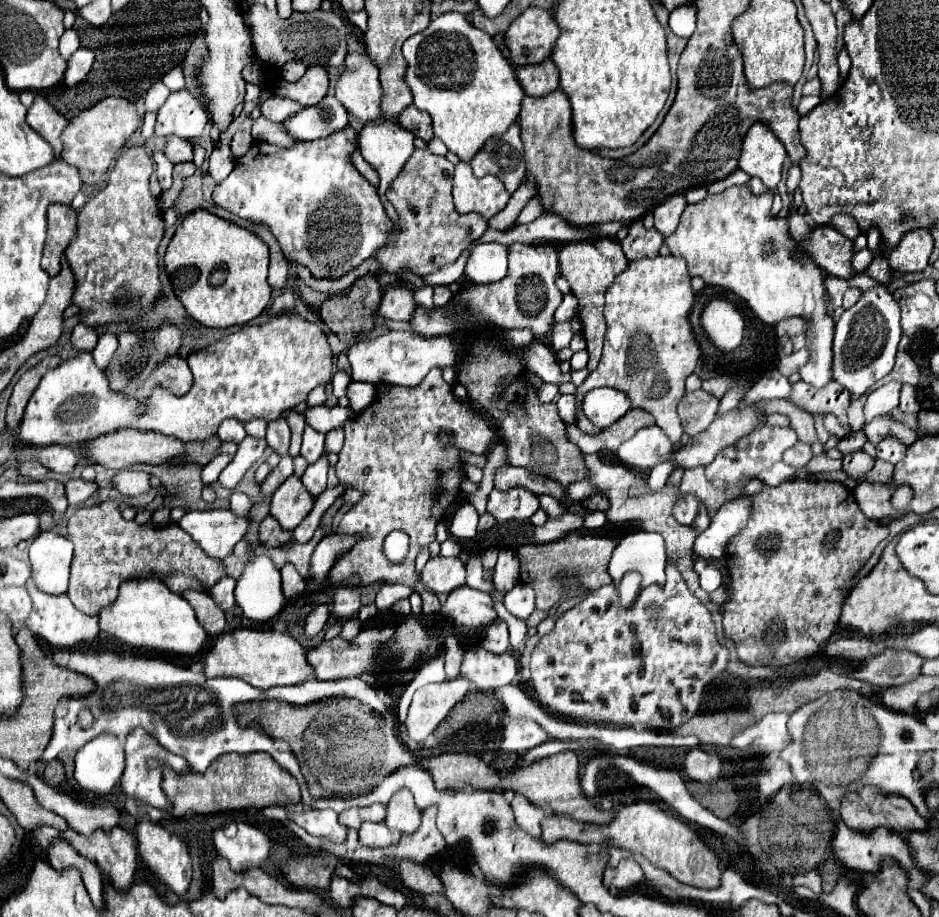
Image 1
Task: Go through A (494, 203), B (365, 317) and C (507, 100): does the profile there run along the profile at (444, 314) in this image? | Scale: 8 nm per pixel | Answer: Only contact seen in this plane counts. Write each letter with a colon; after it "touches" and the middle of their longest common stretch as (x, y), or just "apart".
A: apart
B: apart
C: apart

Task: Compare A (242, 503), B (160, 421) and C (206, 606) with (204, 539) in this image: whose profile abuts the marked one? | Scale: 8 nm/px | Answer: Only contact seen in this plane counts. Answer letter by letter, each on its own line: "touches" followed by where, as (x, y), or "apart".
A: touches (236, 513)
B: apart
C: apart

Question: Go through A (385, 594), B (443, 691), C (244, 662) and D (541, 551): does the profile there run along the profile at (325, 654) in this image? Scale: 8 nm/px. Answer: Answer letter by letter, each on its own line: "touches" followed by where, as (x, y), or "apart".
A: apart
B: apart
C: touches (309, 664)
D: apart

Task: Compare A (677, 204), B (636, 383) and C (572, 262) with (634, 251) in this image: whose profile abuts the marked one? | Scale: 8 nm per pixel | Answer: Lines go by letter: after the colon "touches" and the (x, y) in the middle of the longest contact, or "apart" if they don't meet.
A: touches (659, 231)
B: touches (644, 258)
C: touches (623, 250)

